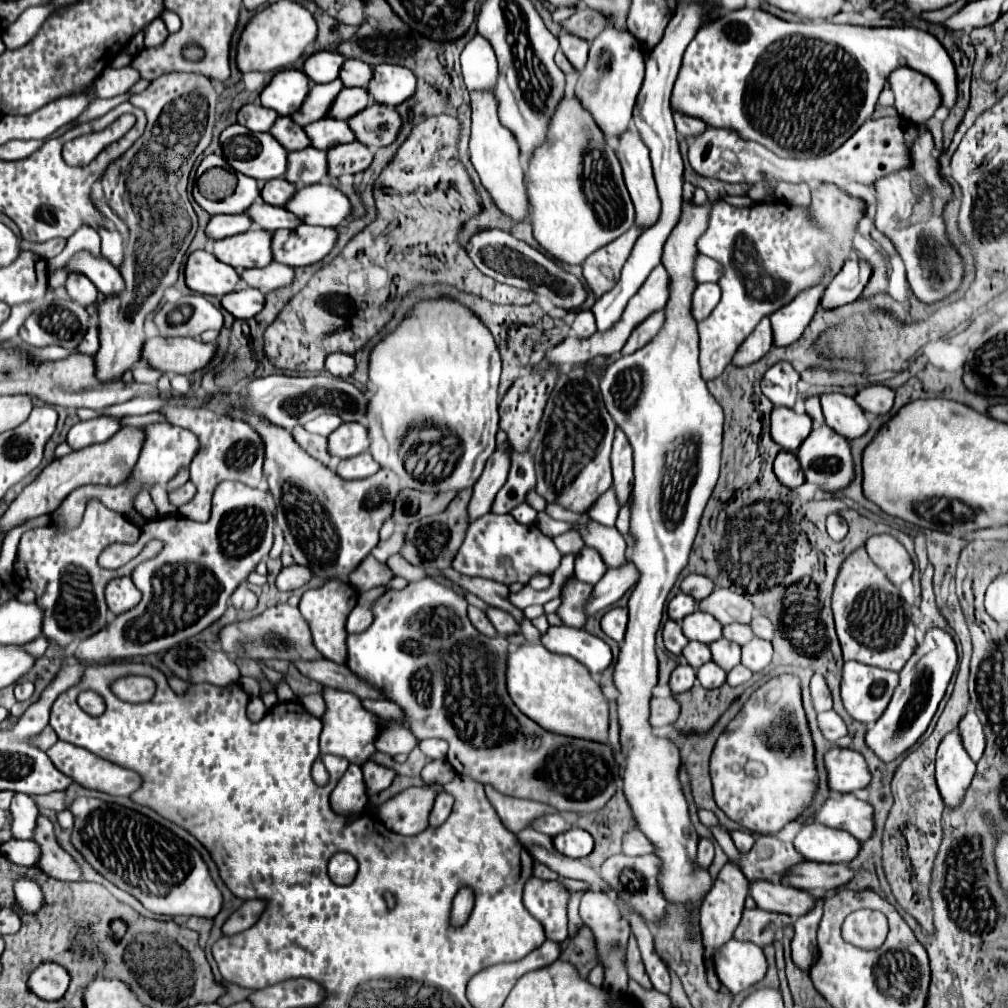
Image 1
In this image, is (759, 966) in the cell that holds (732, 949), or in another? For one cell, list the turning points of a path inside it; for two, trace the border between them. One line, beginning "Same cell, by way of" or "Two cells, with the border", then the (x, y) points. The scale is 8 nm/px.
Same cell, by way of (746, 959)

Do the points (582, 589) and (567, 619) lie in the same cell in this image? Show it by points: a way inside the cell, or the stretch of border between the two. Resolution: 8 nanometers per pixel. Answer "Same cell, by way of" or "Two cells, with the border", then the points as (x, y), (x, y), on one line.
Same cell, by way of (568, 602)

